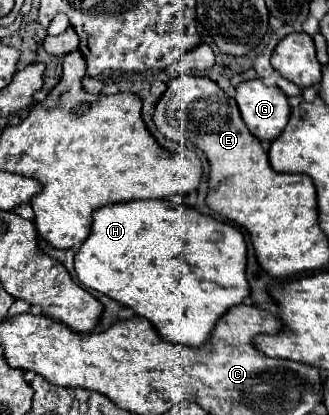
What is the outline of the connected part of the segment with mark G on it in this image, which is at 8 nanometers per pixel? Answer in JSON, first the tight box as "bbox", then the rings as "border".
{"bbox":[235,79,291,141],"border":[[[261,79],[237,85],[235,101],[249,131],[259,141],[273,141],[281,135],[289,121],[291,107],[287,95],[279,87],[269,87]]]}

